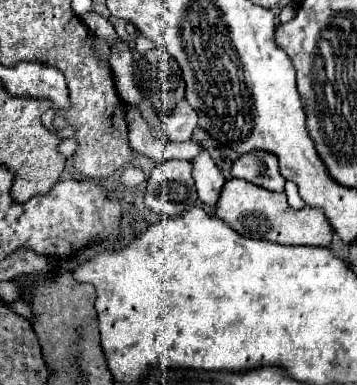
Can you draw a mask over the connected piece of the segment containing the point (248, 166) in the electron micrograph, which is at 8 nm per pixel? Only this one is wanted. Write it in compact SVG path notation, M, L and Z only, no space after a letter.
M257 150L239 156L239 160L233 162L231 166L231 176L243 178L271 192L283 192L287 182L279 172L277 156L271 152L257 152Z

